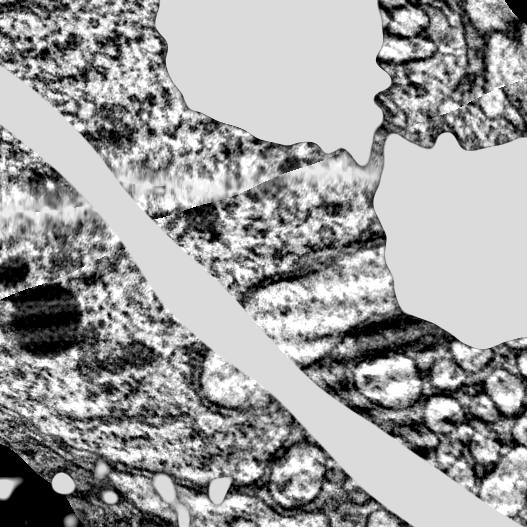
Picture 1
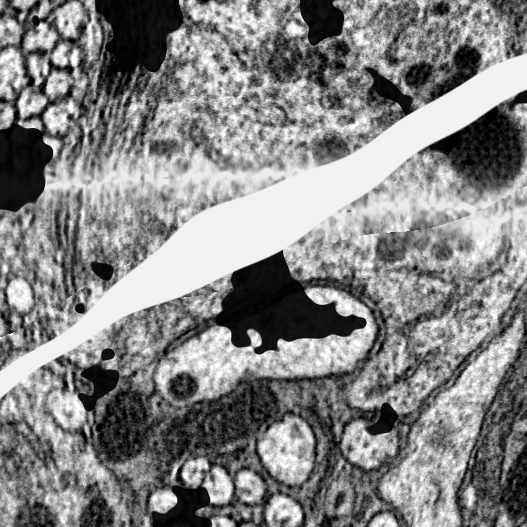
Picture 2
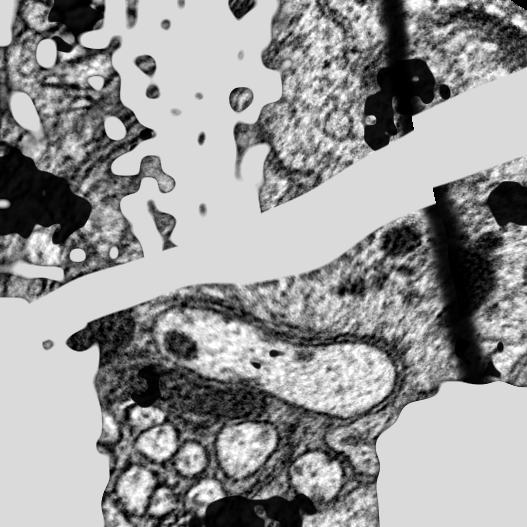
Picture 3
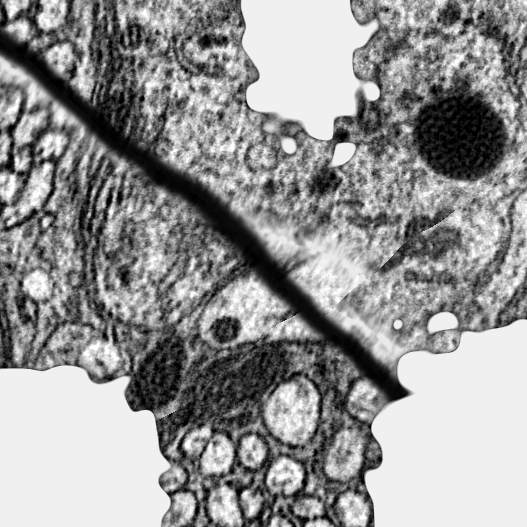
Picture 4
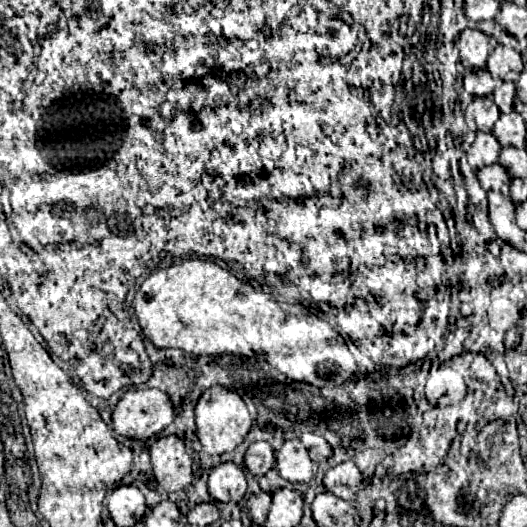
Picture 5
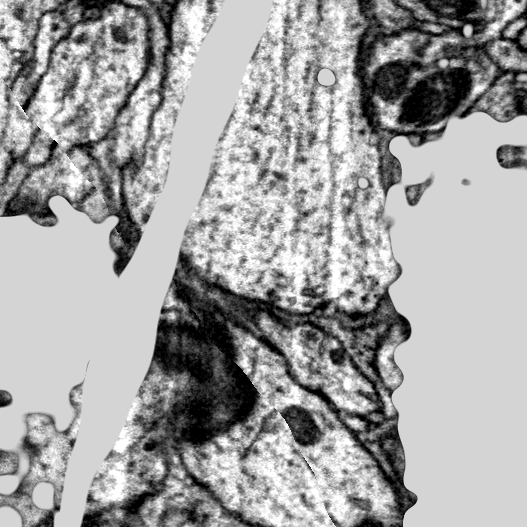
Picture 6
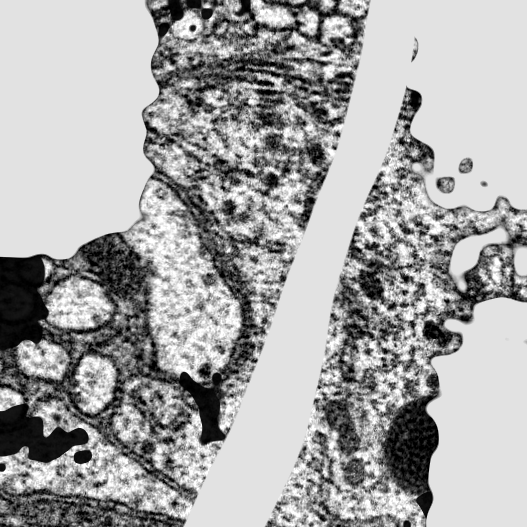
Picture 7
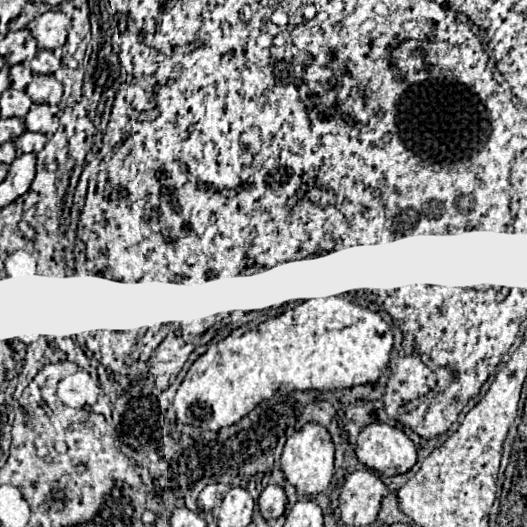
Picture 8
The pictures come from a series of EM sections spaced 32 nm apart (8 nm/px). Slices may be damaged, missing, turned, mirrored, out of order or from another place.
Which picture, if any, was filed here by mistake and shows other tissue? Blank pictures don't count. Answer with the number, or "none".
6

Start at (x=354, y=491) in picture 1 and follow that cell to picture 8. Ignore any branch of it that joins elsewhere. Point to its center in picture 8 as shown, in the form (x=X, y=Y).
(x=361, y=495)

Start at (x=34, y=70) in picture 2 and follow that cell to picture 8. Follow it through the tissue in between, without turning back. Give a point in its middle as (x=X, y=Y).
(x=20, y=76)

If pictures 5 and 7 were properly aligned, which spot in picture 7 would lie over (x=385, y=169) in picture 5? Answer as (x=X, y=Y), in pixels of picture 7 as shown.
(x=326, y=129)

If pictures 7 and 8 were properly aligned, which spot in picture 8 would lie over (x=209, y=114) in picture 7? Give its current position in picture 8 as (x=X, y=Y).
(x=113, y=253)

